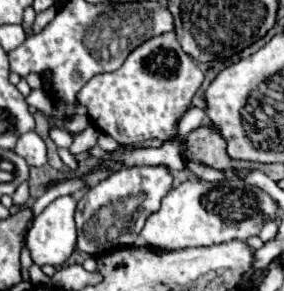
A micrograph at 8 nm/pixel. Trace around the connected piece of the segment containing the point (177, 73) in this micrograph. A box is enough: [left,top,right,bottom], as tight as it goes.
[78,31,202,145]

